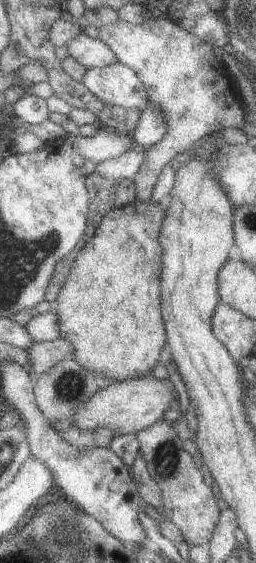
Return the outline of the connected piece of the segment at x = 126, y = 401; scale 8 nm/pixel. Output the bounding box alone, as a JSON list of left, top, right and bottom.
[74,375,178,435]

